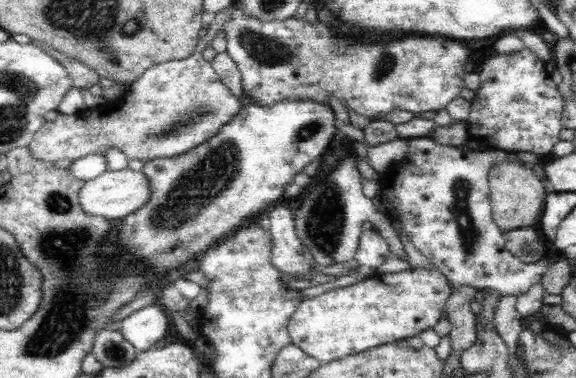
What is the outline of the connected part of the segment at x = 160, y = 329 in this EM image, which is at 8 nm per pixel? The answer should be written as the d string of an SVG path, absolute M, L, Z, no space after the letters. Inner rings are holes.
M160 303L134 311L122 320L118 328L124 340L137 352L148 351L162 343L170 327L170 316Z

